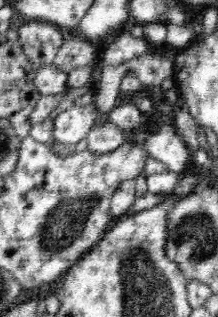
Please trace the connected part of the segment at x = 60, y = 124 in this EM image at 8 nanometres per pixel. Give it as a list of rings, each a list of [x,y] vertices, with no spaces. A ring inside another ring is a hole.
[[[75,103],[71,109],[59,113],[54,119],[52,129],[54,141],[74,147],[79,141],[83,141],[96,125],[98,114],[94,103],[85,106]]]

